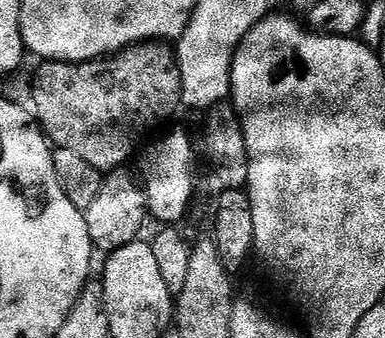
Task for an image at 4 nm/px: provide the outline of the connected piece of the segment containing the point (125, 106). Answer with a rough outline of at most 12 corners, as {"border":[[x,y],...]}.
{"border":[[144,41],[45,61],[36,124],[122,168],[183,105],[177,54]]}

